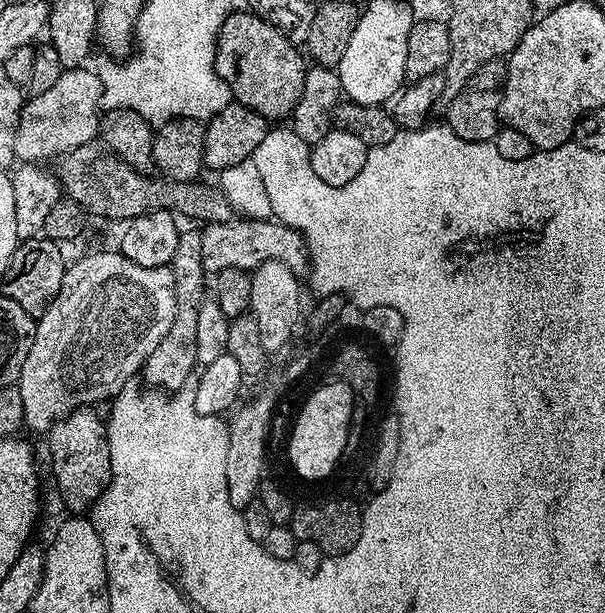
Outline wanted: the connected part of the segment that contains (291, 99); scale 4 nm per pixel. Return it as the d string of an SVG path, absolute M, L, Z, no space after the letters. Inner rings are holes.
M260 21L241 23L237 31L222 30L219 36L219 70L234 100L259 113L267 121L288 120L299 97L306 94L307 59L287 37Z

